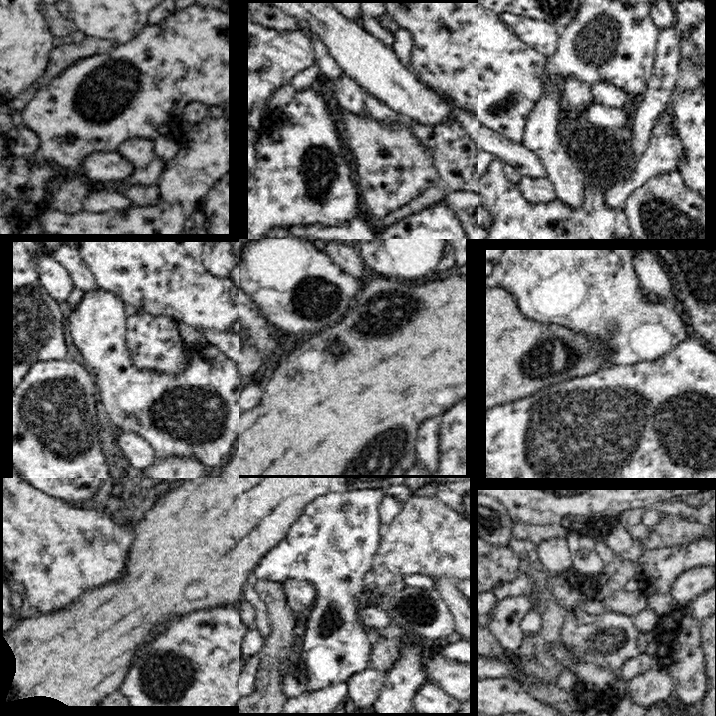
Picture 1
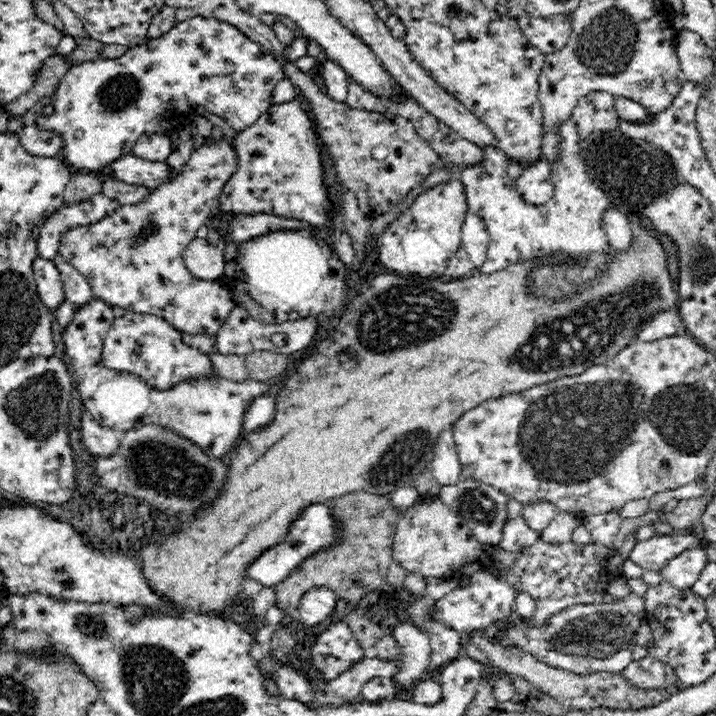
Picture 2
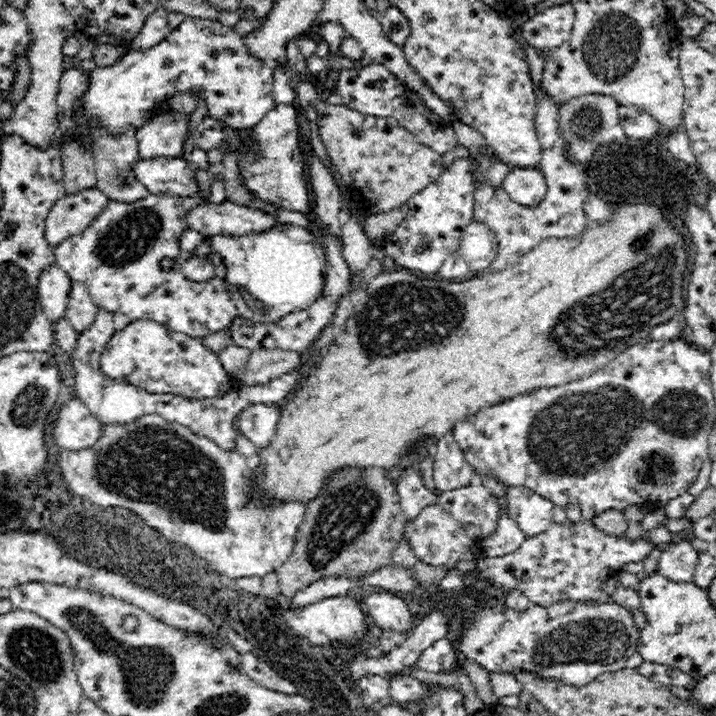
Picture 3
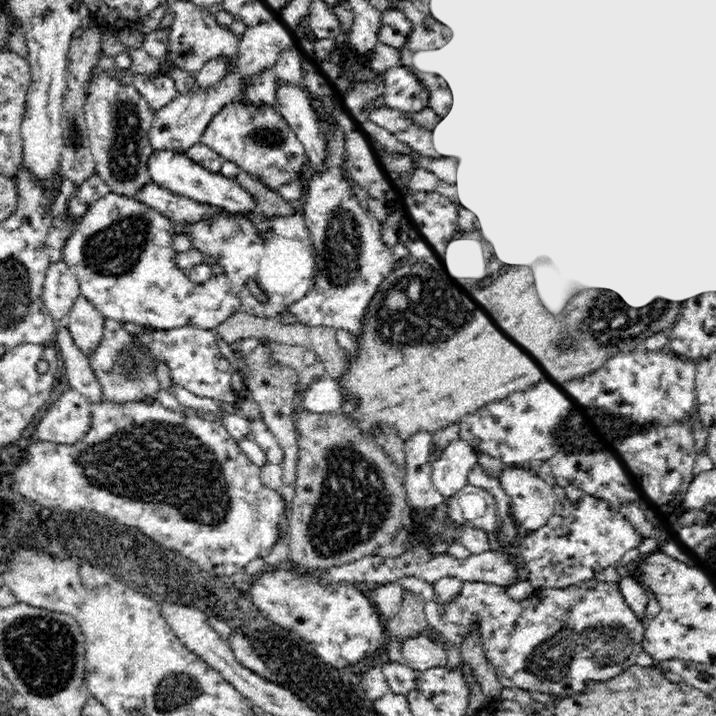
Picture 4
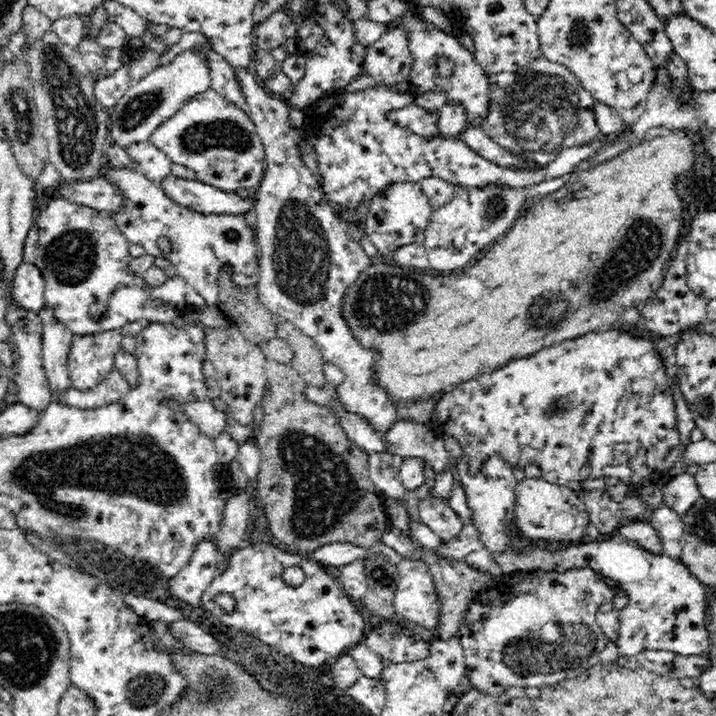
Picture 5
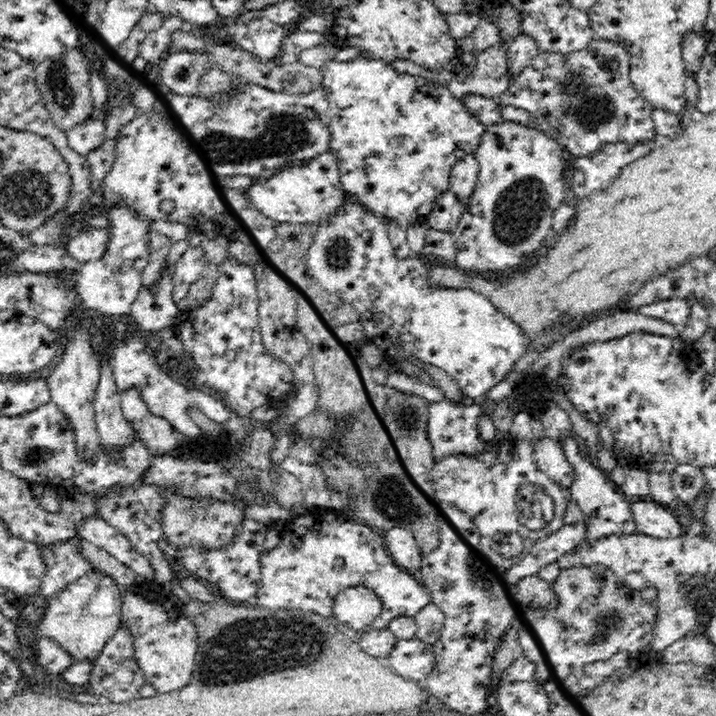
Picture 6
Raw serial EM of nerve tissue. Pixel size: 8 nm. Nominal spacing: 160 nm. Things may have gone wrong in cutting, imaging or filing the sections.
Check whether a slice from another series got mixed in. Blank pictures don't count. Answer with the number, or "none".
none

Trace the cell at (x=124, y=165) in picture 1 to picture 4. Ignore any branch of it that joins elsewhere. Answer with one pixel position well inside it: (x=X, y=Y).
(x=171, y=169)

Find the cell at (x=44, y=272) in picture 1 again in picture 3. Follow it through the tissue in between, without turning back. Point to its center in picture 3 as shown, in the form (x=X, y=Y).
(x=56, y=286)

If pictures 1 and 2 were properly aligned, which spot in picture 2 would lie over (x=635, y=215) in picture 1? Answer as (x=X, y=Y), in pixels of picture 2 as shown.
(x=646, y=215)

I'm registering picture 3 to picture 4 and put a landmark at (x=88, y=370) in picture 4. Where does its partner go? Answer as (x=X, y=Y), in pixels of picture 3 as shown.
(x=83, y=374)

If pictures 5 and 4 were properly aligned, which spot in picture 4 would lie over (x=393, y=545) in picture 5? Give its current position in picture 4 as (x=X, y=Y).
(x=421, y=556)

